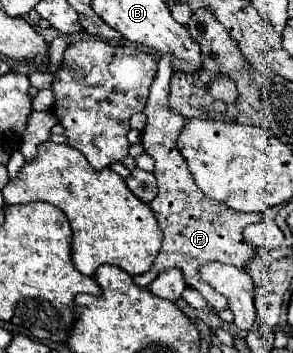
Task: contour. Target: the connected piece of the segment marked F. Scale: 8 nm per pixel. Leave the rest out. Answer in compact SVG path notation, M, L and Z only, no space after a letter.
M161 55L159 67L157 67L157 79L151 85L151 95L149 95L149 101L145 105L145 111L143 111L147 115L147 125L143 129L141 145L143 145L145 153L149 153L155 159L155 171L153 173L157 177L159 193L149 205L157 213L157 221L159 221L159 227L161 227L165 237L163 237L163 247L161 247L153 267L147 273L137 275L135 283L141 287L147 287L161 271L171 269L171 267L179 267L185 275L185 283L189 287L197 289L205 297L207 309L213 313L219 313L223 309L229 309L229 305L227 305L229 301L225 297L221 297L219 293L215 293L209 285L205 285L199 279L197 271L207 261L229 263L229 265L245 269L247 263L257 253L257 249L251 247L251 243L247 239L243 239L243 229L245 229L245 225L261 221L263 215L261 213L233 211L233 209L225 207L225 203L217 203L217 201L209 199L193 183L193 177L189 175L189 167L185 163L185 157L181 155L181 151L177 151L177 135L181 135L181 131L185 129L185 123L191 117L177 115L175 111L169 111L171 75L173 75L173 55Z

